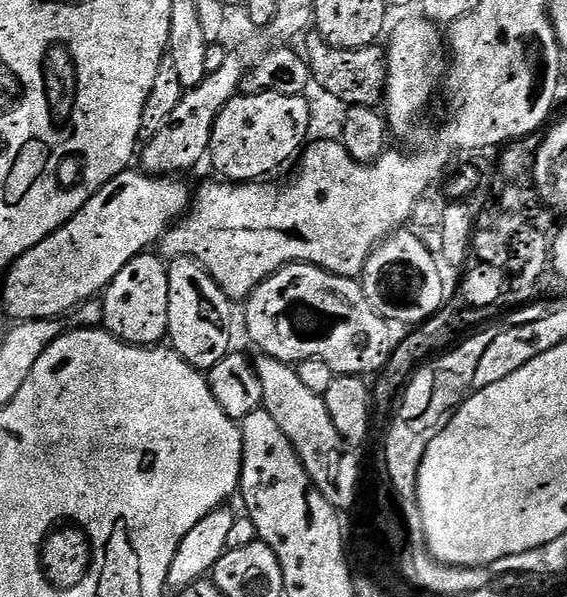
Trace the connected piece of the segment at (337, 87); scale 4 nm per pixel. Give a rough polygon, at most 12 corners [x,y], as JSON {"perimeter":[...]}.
{"perimeter":[[306,36],[313,82],[345,106],[379,106],[387,56]]}

